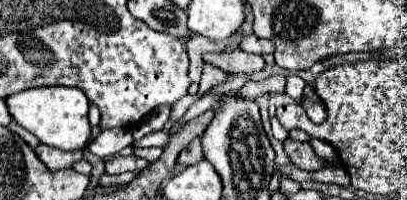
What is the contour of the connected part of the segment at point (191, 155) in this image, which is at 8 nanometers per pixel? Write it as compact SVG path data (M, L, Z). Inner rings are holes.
M196 137L196 139L186 147L186 149L182 149L182 153L180 153L180 163L194 165L194 163L198 163L200 159L204 159L204 153L202 153L200 137Z

